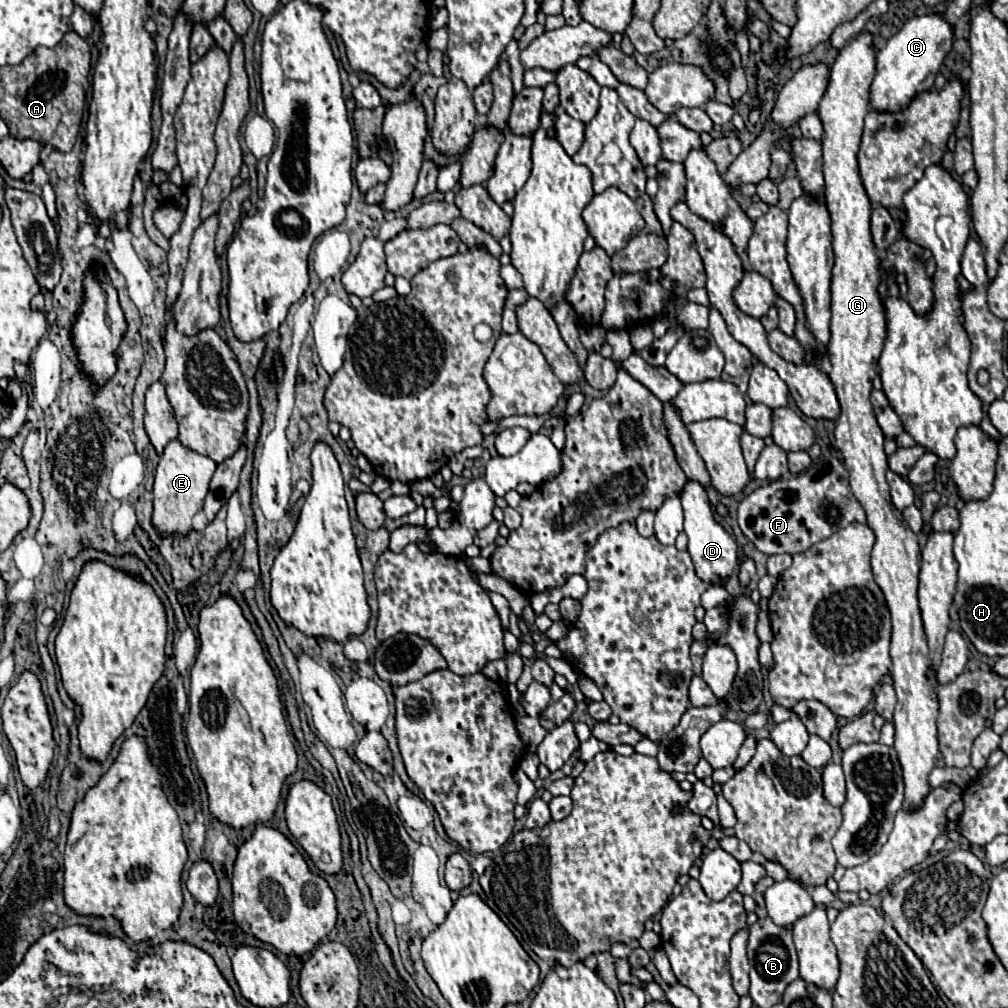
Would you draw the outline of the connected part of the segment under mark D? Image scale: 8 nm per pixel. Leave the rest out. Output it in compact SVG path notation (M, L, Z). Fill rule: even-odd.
M688 481L680 493L682 507L684 507L684 533L688 535L688 553L692 555L692 563L696 567L696 573L700 579L724 585L728 575L734 571L734 565L738 563L736 555L736 543L726 533L726 529L714 521L714 513L706 495L706 489L694 481Z

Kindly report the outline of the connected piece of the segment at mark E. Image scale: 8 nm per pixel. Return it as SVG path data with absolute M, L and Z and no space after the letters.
M178 439L170 441L164 449L156 475L154 475L154 489L152 489L152 525L160 537L168 535L188 535L192 531L192 517L202 511L204 497L208 493L210 479L214 475L216 463L210 457L194 453L180 445Z

